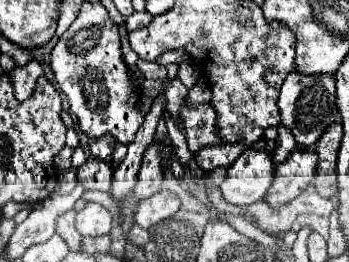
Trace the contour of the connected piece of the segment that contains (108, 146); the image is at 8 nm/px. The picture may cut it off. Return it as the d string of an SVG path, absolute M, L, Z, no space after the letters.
M103 137L101 141L93 141L89 151L91 151L91 157L93 159L99 159L99 161L105 161L105 163L111 163L111 153L115 149L115 141L113 137Z

